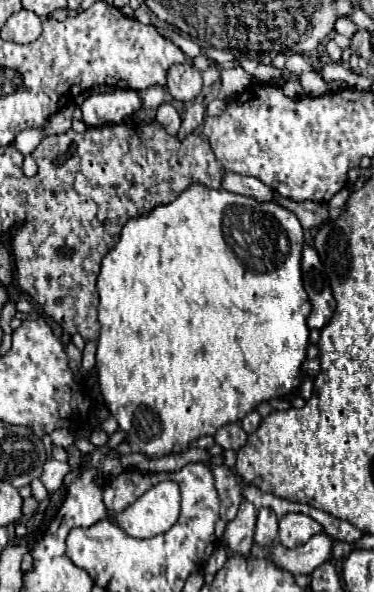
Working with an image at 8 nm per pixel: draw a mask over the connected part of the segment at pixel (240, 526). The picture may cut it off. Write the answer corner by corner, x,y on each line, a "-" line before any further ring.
247,499
241,501
239,505
239,513
235,517
235,521
227,523
225,529
225,545
241,555
247,555
253,547
253,533
255,533
255,519
257,519
257,511
253,507
253,503
249,503

